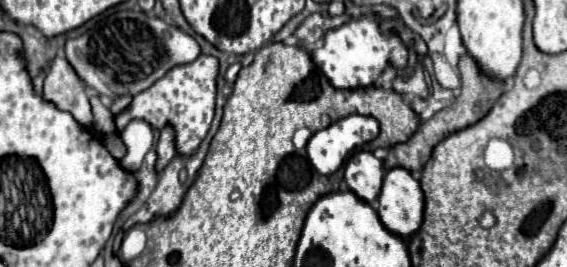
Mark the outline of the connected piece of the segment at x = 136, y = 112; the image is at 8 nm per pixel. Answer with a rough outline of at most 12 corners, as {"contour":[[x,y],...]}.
{"contour":[[220,61],[178,65],[114,117],[174,129],[196,155],[216,109]]}

